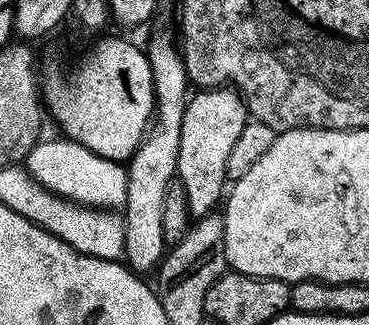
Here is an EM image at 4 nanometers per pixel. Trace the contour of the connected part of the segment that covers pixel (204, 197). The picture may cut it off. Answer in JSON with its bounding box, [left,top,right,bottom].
[176,88,247,218]

